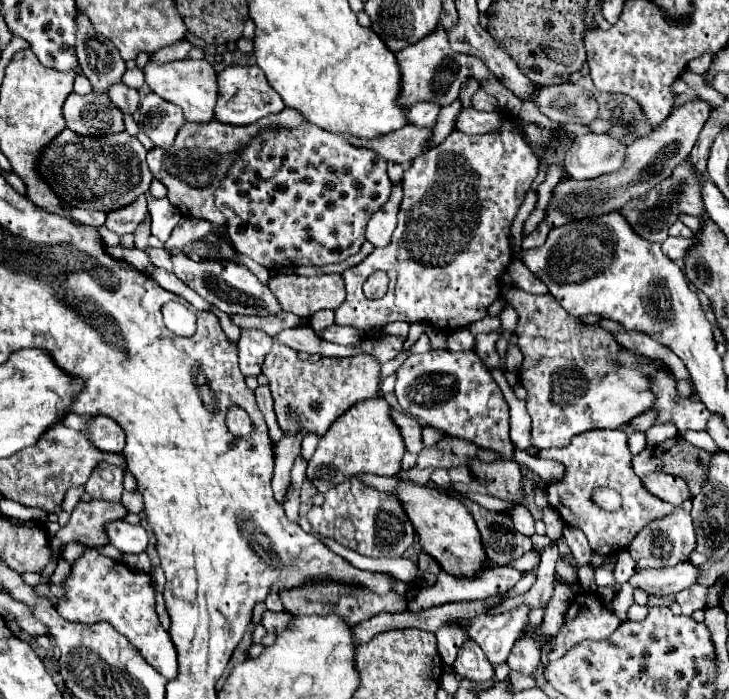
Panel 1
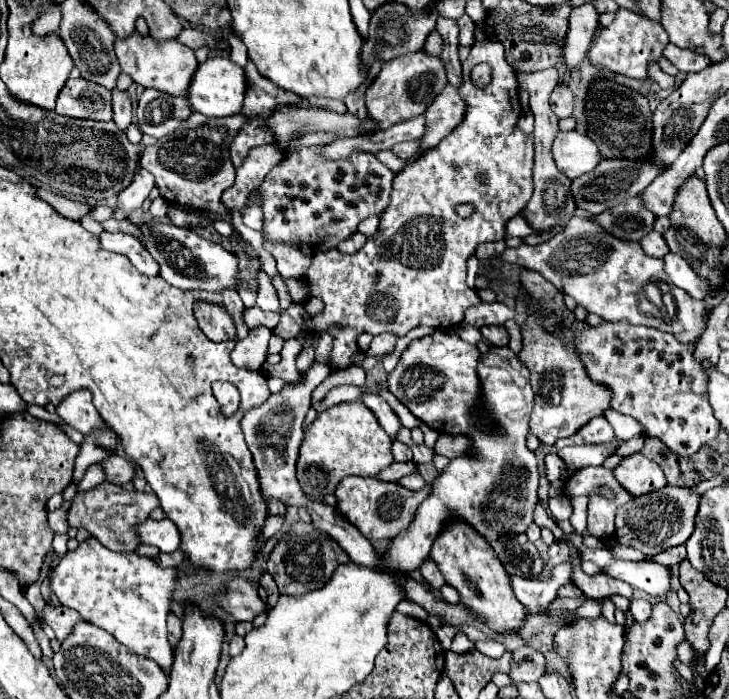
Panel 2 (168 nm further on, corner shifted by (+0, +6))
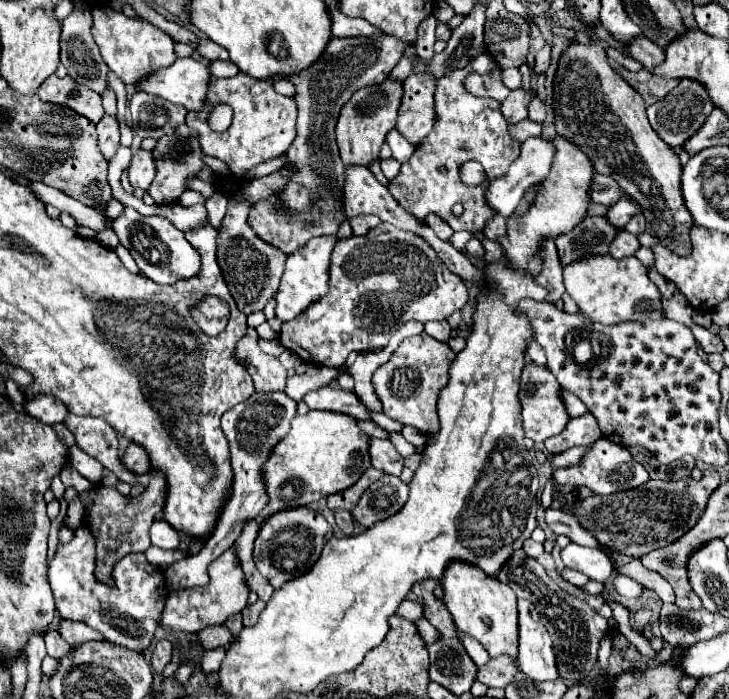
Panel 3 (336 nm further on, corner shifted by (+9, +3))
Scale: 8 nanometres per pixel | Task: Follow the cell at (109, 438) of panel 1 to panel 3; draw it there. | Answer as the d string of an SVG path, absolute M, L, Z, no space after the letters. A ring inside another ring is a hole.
M38 395L34 399L28 399L24 409L28 411L28 415L46 425L64 423L64 415L70 413L68 407L64 407L64 403L60 403L60 399L56 399L54 395Z

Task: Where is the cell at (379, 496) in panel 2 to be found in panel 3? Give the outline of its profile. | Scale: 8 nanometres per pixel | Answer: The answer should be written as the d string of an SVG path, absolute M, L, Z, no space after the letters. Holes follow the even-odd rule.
M384 475L364 491L364 495L352 507L350 513L358 525L368 529L378 521L396 515L406 501L408 485L404 485L394 475Z

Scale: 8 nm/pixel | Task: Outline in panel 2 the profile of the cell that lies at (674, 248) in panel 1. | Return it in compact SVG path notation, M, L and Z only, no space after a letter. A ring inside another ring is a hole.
M649 232L649 234L645 234L645 236L639 240L639 244L641 244L641 248L643 248L643 252L645 252L647 256L663 258L663 256L669 252L669 248L667 248L667 244L665 244L665 240L663 240L663 234L659 234L659 232Z

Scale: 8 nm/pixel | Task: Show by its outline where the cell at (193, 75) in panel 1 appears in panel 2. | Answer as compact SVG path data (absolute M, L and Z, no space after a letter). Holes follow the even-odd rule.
M137 30L129 38L115 38L115 54L121 64L121 70L133 78L135 84L143 88L155 88L159 92L171 96L185 96L185 88L189 86L189 76L197 70L197 58L191 48L185 44L171 40L153 40L149 34L143 36Z

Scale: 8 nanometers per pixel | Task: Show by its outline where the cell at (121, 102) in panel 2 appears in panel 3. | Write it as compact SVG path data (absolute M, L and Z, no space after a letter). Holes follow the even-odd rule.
M104 115L100 119L100 123L96 125L98 129L98 143L100 143L100 151L106 157L106 161L110 161L116 153L116 147L120 145L120 131L118 131L118 121L112 115Z

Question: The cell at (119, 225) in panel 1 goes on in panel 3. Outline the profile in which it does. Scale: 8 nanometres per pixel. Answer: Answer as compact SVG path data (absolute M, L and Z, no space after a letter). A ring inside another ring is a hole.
M138 151L132 161L130 161L130 167L128 167L128 181L134 189L148 189L152 179L156 175L156 167L154 167L154 161L152 161L152 155L150 151Z

